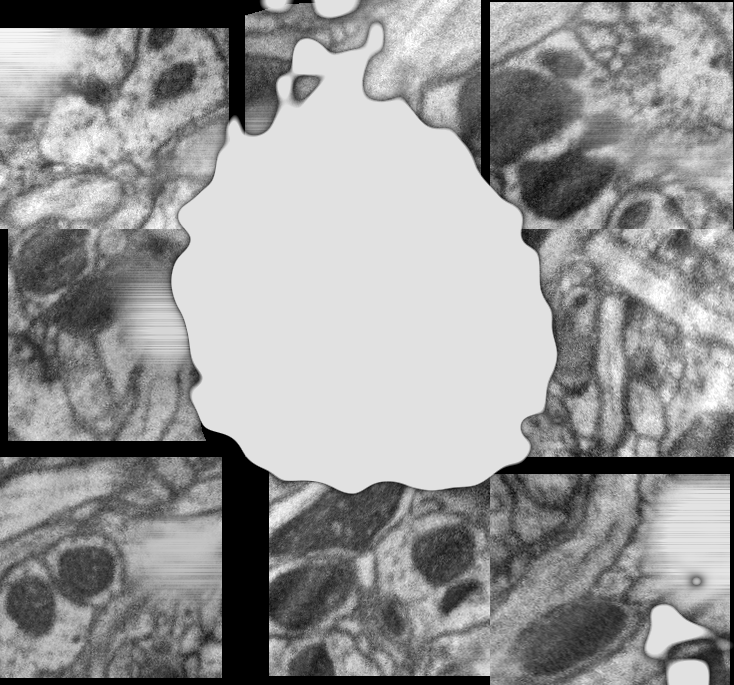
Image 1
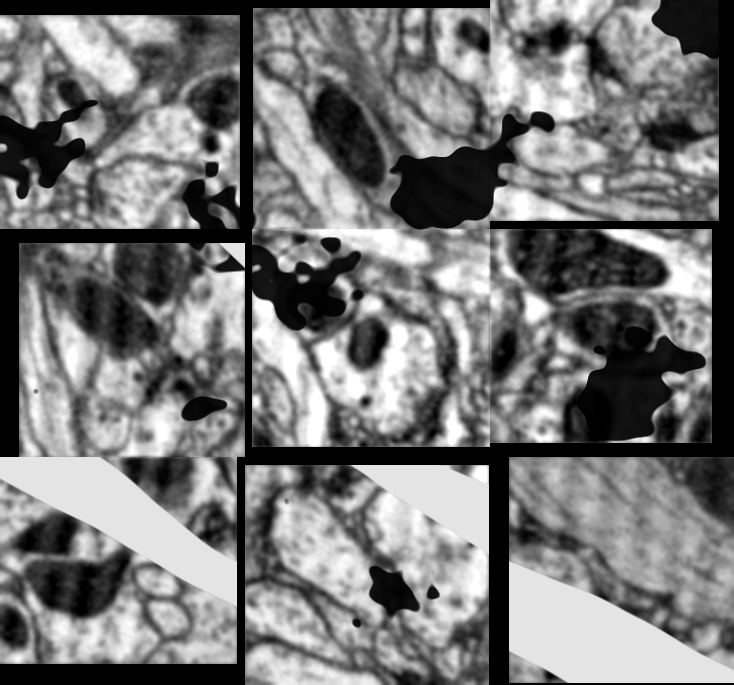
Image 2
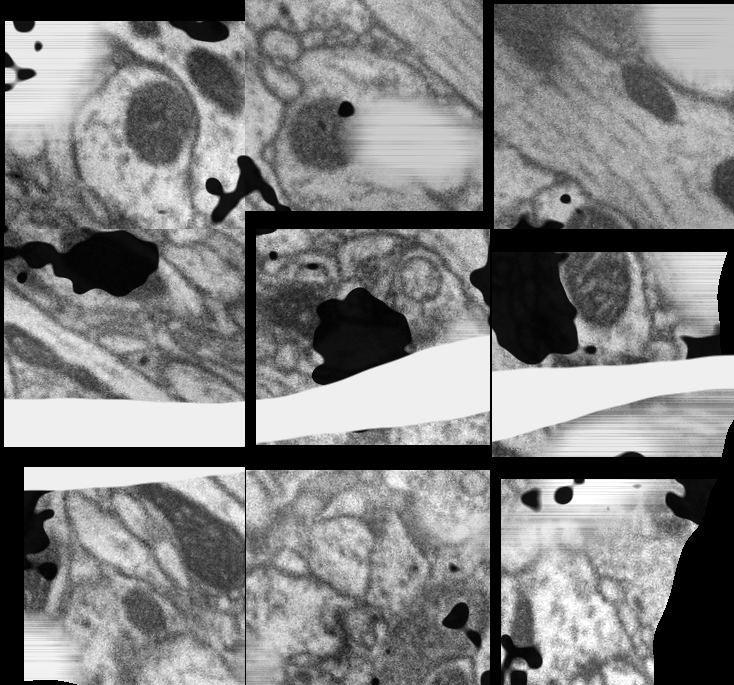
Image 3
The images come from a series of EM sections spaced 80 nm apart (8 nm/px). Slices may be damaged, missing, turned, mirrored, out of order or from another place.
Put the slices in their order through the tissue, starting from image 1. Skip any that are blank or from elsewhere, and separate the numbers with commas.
1, 2, 3

